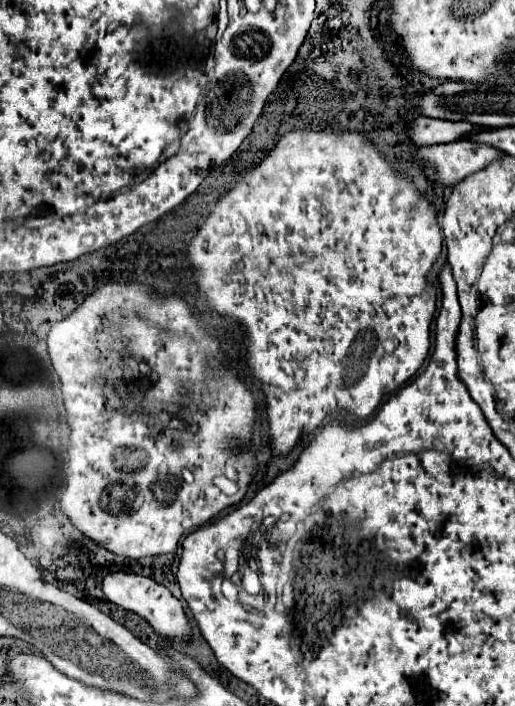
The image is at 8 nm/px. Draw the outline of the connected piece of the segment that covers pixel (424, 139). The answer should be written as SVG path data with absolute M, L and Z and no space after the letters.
M419 117L409 125L409 137L417 145L435 145L435 143L453 143L467 139L473 133L483 131L485 127L471 125L467 121L443 121L443 119L429 119L429 117Z

